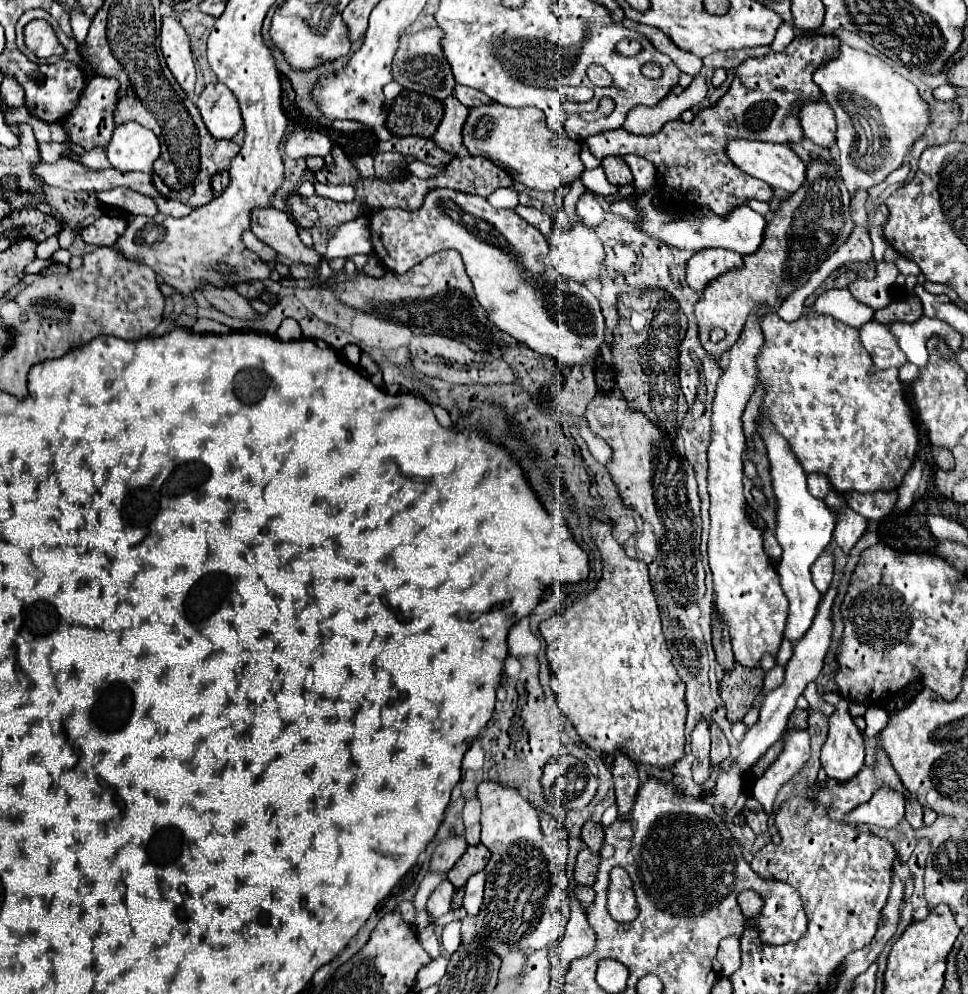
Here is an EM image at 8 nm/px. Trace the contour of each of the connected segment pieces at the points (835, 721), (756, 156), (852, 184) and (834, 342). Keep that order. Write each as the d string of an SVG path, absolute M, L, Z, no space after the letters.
M826 691L824 701L834 707L834 713L830 715L830 731L828 731L828 739L822 747L820 761L822 761L822 769L826 771L826 775L830 779L844 783L844 781L852 779L864 765L864 741L862 741L862 733L858 731L858 727L854 725L852 717L848 713L848 699L844 695L838 695L838 691Z
M730 139L726 143L726 155L744 173L768 183L774 189L784 189L786 193L798 191L798 187L802 185L802 177L806 177L806 165L802 163L802 159L788 145L782 145L782 143L752 141L752 139Z
M840 45L838 55L822 63L814 71L814 83L820 87L826 103L832 107L836 115L836 143L838 143L838 165L840 175L854 197L856 191L870 191L872 187L880 185L894 169L898 169L908 155L910 147L918 137L922 137L922 131L926 129L926 123L930 121L928 107L918 95L916 87L904 79L900 73L890 69L880 57L870 55L866 51L854 49L850 45Z
M776 313L766 315L766 319L762 321L762 331L766 333L766 343L762 345L762 355L758 357L758 379L764 383L766 387L766 397L762 403L762 413L766 413L770 417L770 421L776 425L778 433L784 435L792 447L792 451L796 453L798 461L802 463L806 473L824 473L830 477L832 487L838 493L846 493L846 491L860 491L860 493L872 493L872 491L894 491L900 487L902 477L906 475L906 471L912 467L914 457L916 457L916 449L918 449L918 433L912 421L912 413L908 403L904 401L904 393L902 393L902 383L898 381L898 369L874 369L874 363L868 355L868 351L862 347L860 339L858 339L858 329L844 325L842 321L828 317L828 315L808 315L808 317L800 317L796 323L784 323L782 319L778 319Z

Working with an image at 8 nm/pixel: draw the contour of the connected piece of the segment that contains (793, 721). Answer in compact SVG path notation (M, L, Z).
M796 708L788 720L789 729L807 729L808 711Z

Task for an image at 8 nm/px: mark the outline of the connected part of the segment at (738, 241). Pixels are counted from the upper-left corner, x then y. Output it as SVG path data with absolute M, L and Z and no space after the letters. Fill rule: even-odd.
M636 191L632 197L632 205L636 211L636 229L646 233L648 237L656 239L658 245L676 247L676 249L684 249L684 251L700 251L706 247L724 247L724 249L748 255L748 253L754 253L762 243L766 219L746 205L734 207L728 215L716 215L708 207L700 207L696 211L674 217L657 205L653 197L656 195L652 191Z

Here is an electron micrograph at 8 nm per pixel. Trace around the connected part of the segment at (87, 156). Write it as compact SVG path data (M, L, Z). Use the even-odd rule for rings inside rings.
M94 147L90 151L86 151L82 157L80 157L82 163L86 163L86 167L90 169L110 169L110 161L106 157L106 151L102 147Z

